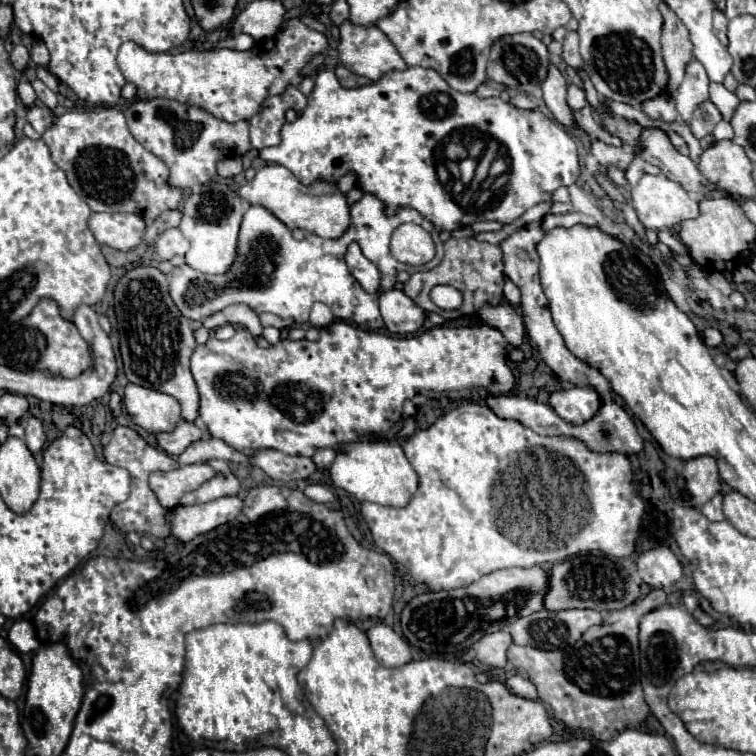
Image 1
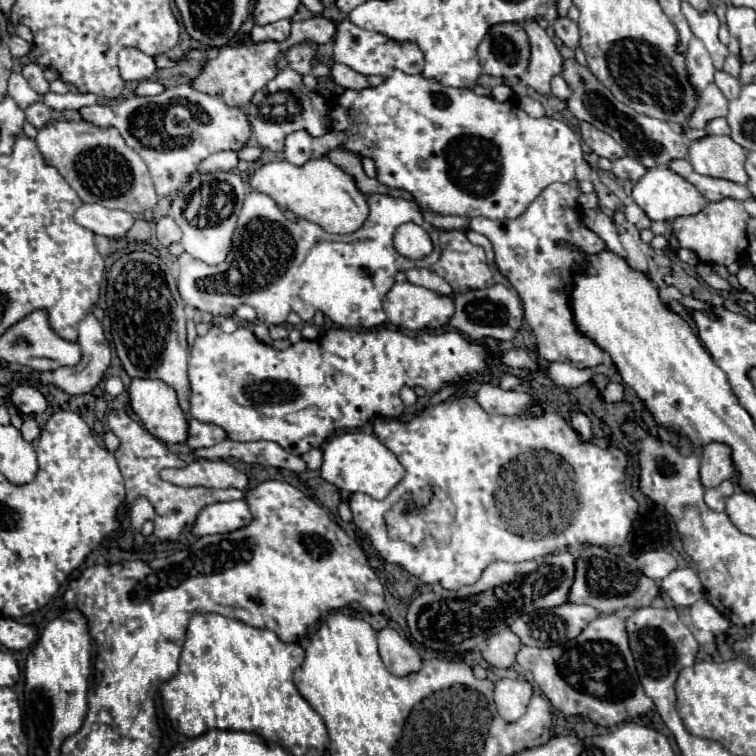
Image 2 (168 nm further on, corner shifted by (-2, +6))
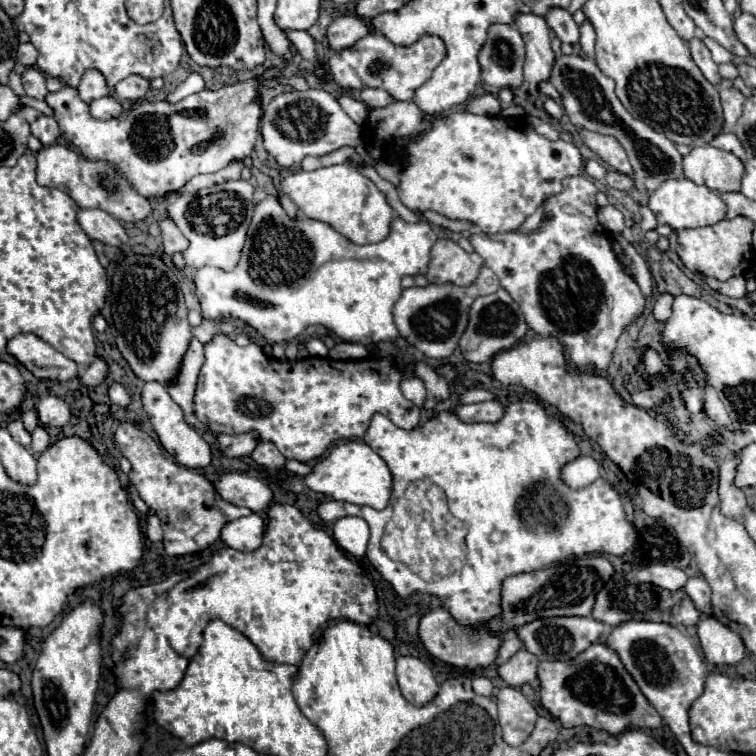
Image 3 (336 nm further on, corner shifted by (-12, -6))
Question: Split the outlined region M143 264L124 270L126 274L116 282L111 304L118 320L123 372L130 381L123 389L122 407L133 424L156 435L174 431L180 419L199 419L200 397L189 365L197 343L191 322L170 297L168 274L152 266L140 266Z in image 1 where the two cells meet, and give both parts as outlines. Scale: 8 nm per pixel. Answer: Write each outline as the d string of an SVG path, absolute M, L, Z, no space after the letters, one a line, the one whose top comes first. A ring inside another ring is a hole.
M138 263L124 270L126 274L116 282L114 302L111 301L116 320L118 320L119 351L124 365L123 372L131 384L159 390L176 398L181 406L181 419L198 421L200 397L189 365L190 357L197 346L191 322L180 313L170 297L168 274L166 272L162 274L158 268L152 268L152 266L140 266L143 264Z
M128 383L123 389L125 413L131 421L148 434L172 432L181 419L180 403L159 390Z

